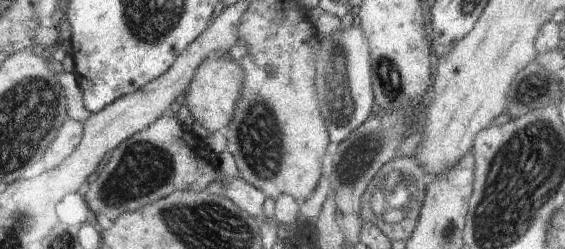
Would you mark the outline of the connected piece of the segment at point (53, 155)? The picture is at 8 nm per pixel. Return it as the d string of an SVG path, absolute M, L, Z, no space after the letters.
M69 118L60 126L56 140L50 144L46 158L50 160L50 168L58 168L80 144L83 138L83 124Z

